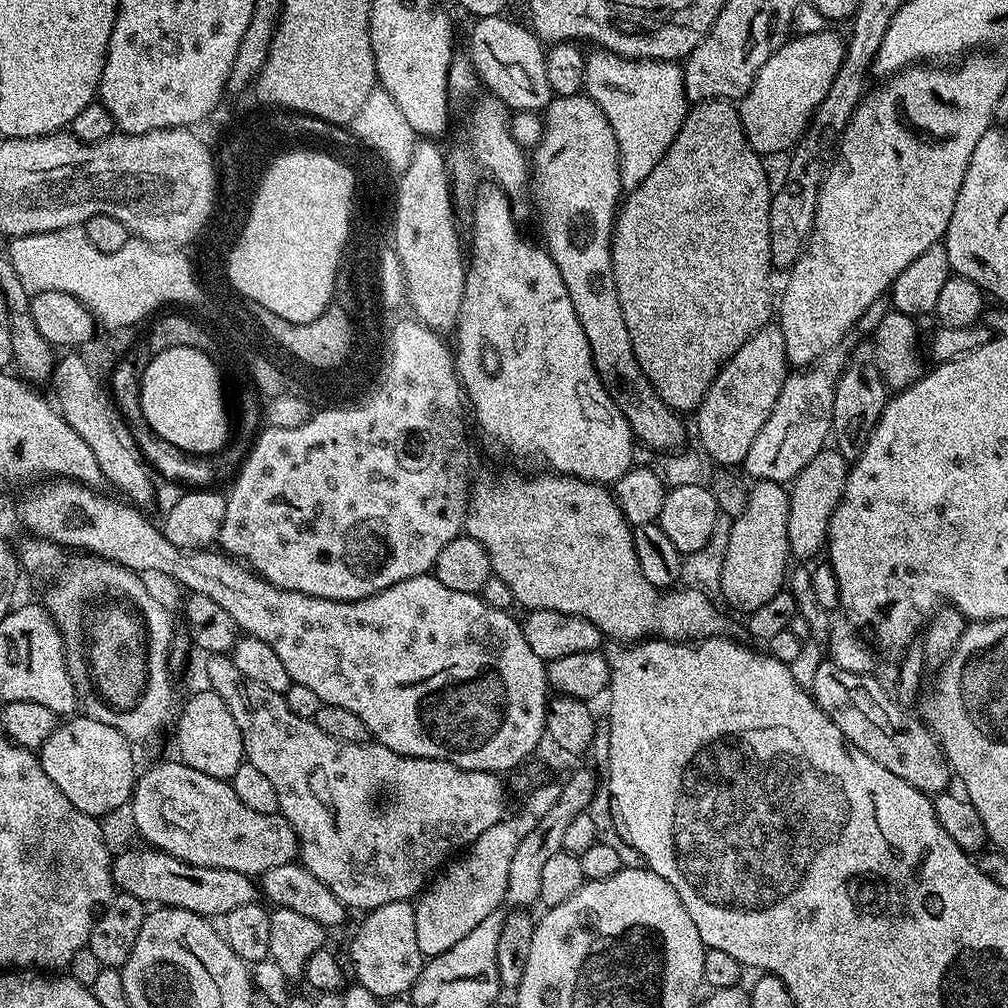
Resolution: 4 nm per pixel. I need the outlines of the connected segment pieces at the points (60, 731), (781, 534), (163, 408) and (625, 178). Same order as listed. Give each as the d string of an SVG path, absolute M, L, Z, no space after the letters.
M76 714L57 726L54 734L50 734L39 748L38 755L50 782L54 782L54 786L58 786L58 790L62 790L82 814L105 818L132 799L138 767L131 747L129 739L114 726Z
M769 480L755 481L743 514L734 519L721 574L721 595L743 613L758 609L785 587L791 555L789 498L789 491L783 485Z
M175 348L155 353L151 357L152 361L149 359L144 366L144 376L140 380L142 414L146 414L146 422L150 422L150 426L159 436L184 452L219 452L230 439L228 412L224 409L224 388L220 385L220 372L212 358L209 353L199 352L196 348Z
M592 50L584 61L583 91L606 114L610 126L614 130L614 138L620 151L620 182L625 189L637 188L658 166L666 150L674 142L682 122L688 116L690 101L684 93L684 69L679 63L670 60L628 60L613 52Z

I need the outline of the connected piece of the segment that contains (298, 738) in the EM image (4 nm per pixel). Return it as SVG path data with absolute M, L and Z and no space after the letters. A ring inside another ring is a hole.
M212 654L205 660L208 661L204 664L204 672L208 675L209 682L212 683L209 684L211 691L216 692L218 698L222 698L222 702L226 702L226 706L230 706L230 714L234 714L234 722L238 722L238 730L244 739L244 754L247 763L258 766L258 770L262 770L262 774L266 774L267 780L273 784L275 792L278 793L279 813L290 822L290 826L296 835L299 863L303 864L306 870L310 870L310 874L314 874L314 878L318 878L318 882L328 886L344 904L345 909L364 908L363 910L371 910L378 906L386 906L386 902L411 901L429 883L430 877L445 861L455 857L461 850L468 848L480 834L489 830L490 826L494 826L495 823L505 819L504 784L500 781L503 779L497 773L471 772L465 768L454 766L445 760L427 760L417 756L403 756L375 742L347 744L338 738L330 738L330 734L318 730L315 720L298 718L298 714L290 714L290 706L286 706L281 693L266 690L266 686L258 686L258 682L250 682L250 678L246 678L246 674L242 674L242 670L238 670L238 666L234 666L231 655Z

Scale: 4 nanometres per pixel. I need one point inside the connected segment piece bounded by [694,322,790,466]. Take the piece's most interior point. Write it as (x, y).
(741, 397)

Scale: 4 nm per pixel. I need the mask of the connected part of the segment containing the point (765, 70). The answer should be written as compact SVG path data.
M815 32L809 36L797 35L795 37L797 40L786 39L784 44L766 59L765 65L758 70L748 92L738 100L742 130L750 146L760 157L769 158L768 156L776 156L784 151L787 153L795 148L800 137L804 135L804 130L816 112L817 106L822 103L824 95L828 93L832 79L840 69L842 40L836 36L827 36L824 32Z

